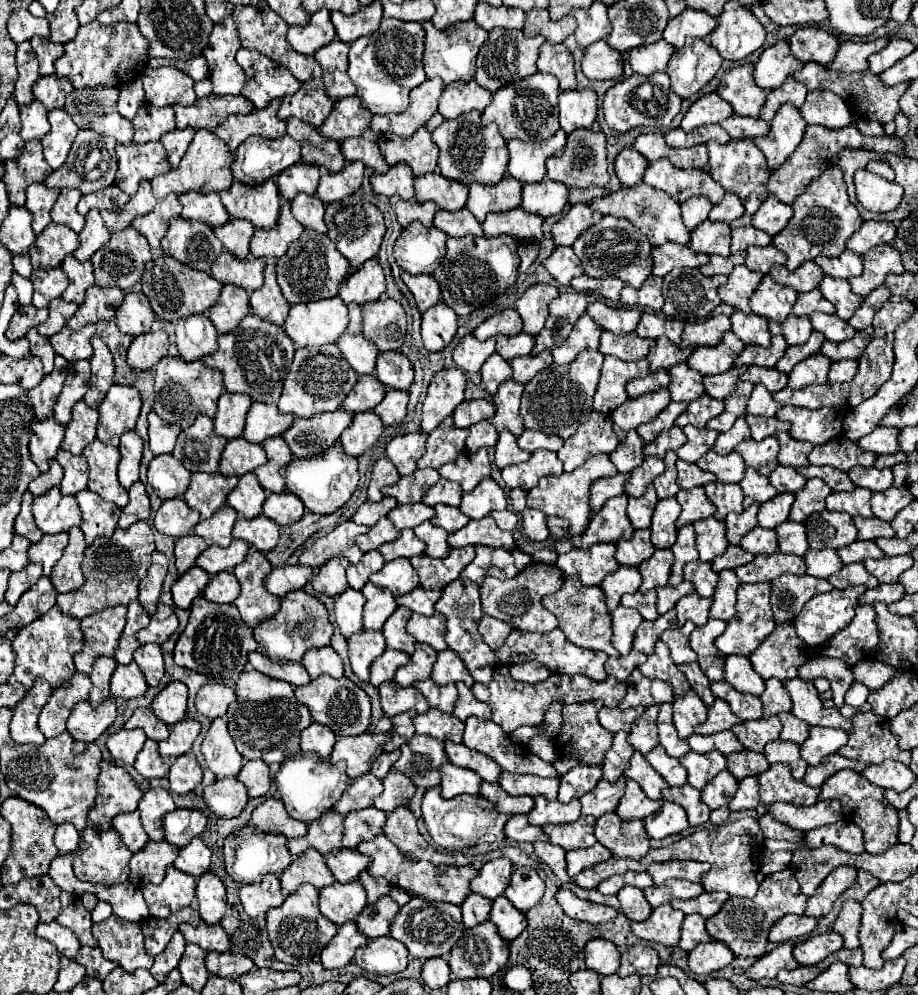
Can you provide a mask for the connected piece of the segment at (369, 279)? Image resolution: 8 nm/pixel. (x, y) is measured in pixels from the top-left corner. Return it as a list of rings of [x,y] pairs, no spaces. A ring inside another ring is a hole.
[[[370,259],[340,283],[338,297],[344,303],[364,305],[368,301],[380,299],[384,291],[386,291],[384,271],[376,259]]]

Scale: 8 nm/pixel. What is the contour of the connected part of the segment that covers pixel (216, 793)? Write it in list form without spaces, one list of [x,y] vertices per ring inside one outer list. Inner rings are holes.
[[[236,777],[218,779],[204,787],[204,803],[218,817],[236,817],[246,807],[246,787]]]

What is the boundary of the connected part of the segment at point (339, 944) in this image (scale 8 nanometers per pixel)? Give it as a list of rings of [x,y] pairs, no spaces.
[[[354,921],[340,925],[338,933],[322,949],[320,957],[322,957],[324,969],[338,969],[338,967],[348,965],[354,957],[354,951],[358,947],[364,947],[364,943],[368,943],[368,939],[356,929]]]

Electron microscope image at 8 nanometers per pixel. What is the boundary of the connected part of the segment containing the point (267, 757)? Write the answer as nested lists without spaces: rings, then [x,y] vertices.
[[[244,671],[236,683],[236,701],[228,707],[228,731],[238,747],[238,753],[244,759],[262,759],[268,765],[272,763],[282,763],[288,755],[296,755],[300,751],[300,731],[312,723],[308,707],[296,701],[294,697],[294,687],[288,685],[286,681],[276,681],[270,679],[258,671]]]

